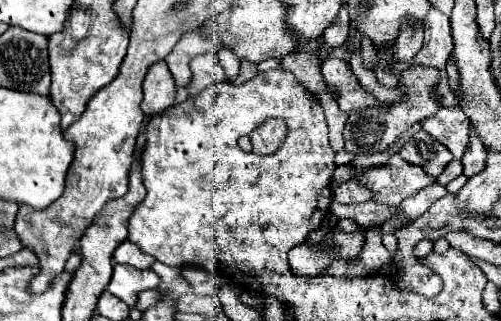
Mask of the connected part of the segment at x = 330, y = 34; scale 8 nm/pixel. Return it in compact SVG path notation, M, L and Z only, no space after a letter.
M347 24L331 26L331 28L327 28L327 32L325 32L325 42L327 42L329 46L339 46L339 44L343 44L343 42L345 42L347 34L349 34Z

